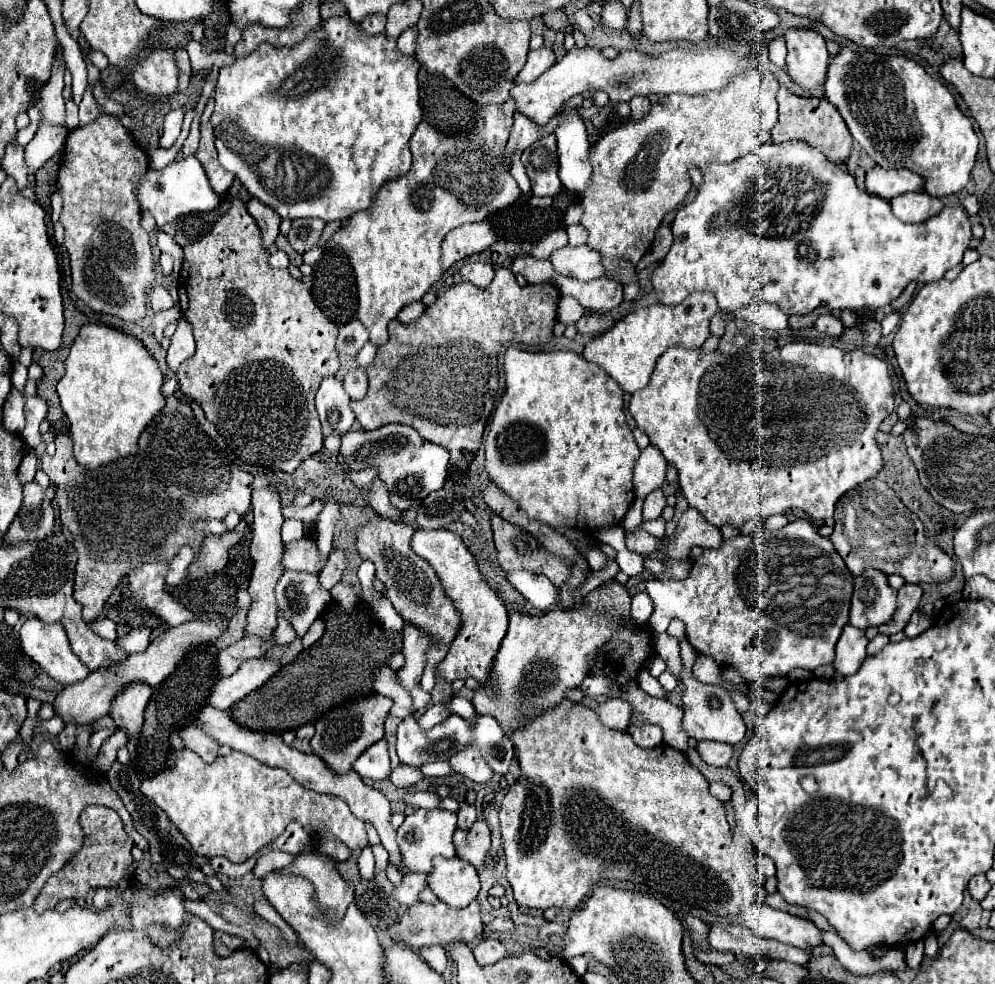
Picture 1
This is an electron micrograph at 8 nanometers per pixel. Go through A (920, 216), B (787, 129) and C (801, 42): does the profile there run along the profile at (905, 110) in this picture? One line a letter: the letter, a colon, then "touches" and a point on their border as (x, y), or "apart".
A: touches (931, 194)
B: touches (841, 117)
C: touches (826, 71)

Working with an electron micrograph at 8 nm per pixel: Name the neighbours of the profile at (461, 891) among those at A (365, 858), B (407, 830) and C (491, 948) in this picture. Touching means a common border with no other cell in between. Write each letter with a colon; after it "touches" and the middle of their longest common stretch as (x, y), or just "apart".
A: apart
B: touches (440, 856)
C: apart

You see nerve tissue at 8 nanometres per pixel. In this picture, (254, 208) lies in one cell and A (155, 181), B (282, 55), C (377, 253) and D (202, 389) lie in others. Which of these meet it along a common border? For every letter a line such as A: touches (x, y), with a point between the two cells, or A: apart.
A: apart
B: touches (269, 206)
C: apart
D: touches (257, 226)

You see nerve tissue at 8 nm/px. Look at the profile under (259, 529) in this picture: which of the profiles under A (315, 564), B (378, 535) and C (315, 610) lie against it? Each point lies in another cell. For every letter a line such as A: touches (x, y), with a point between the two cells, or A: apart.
A: touches (281, 558)
B: apart
C: touches (275, 593)

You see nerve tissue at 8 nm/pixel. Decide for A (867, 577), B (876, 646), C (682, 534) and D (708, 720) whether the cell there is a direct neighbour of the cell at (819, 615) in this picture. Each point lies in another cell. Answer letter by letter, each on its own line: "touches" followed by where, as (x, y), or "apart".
A: touches (850, 600)
B: apart
C: touches (715, 548)
D: touches (692, 646)

